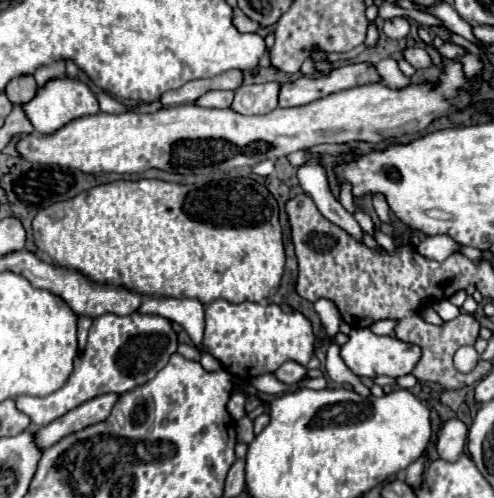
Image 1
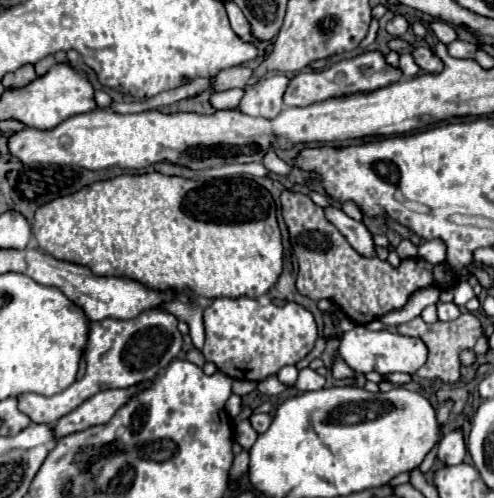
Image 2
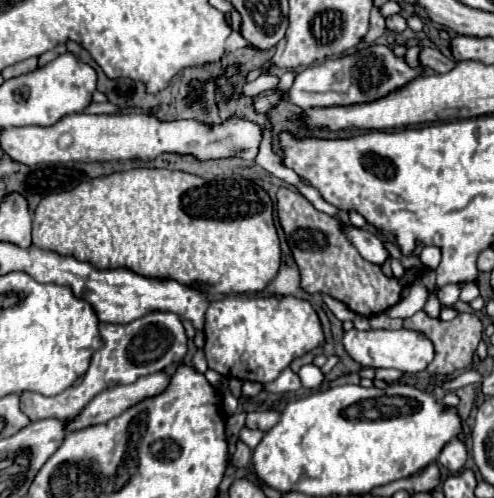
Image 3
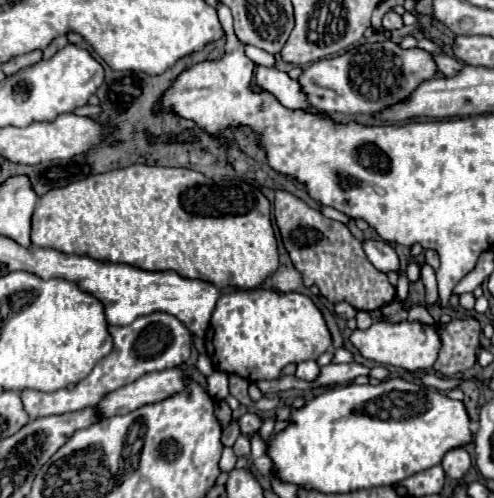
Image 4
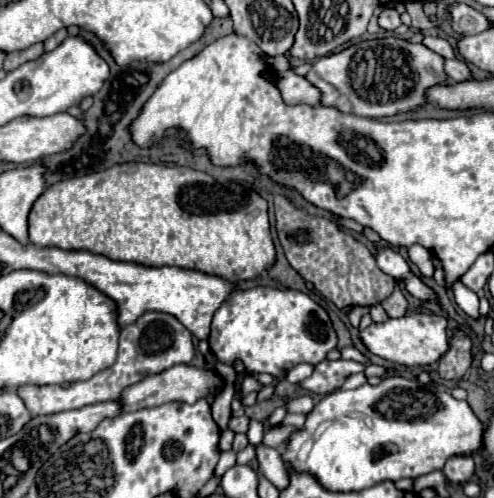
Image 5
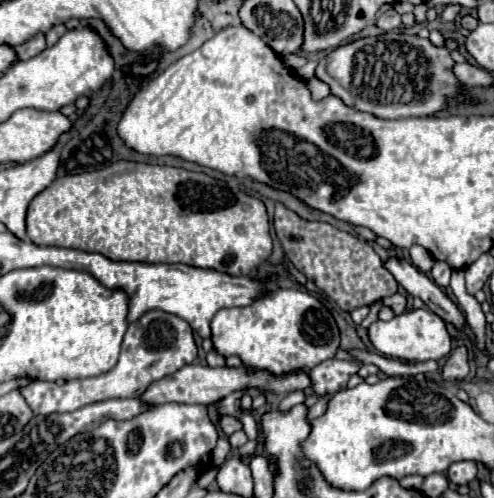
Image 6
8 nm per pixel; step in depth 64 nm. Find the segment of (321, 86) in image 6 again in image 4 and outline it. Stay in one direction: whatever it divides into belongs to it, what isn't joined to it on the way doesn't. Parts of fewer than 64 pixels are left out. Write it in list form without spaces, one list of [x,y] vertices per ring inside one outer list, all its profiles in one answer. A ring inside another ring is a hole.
[[[260,66],[256,70],[254,76],[254,84],[262,90],[268,90],[270,94],[274,94],[282,106],[286,108],[308,108],[306,96],[300,92],[300,84],[298,80],[288,78],[286,72],[280,72],[276,68],[266,68]]]

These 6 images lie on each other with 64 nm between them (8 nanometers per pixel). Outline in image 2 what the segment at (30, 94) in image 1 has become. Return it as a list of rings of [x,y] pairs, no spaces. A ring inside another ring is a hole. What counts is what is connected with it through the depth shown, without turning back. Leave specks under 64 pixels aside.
[[[28,66],[28,68],[20,68],[20,70],[4,76],[2,84],[6,90],[20,90],[20,88],[28,86],[32,80],[36,80],[36,74],[34,74],[34,68]]]

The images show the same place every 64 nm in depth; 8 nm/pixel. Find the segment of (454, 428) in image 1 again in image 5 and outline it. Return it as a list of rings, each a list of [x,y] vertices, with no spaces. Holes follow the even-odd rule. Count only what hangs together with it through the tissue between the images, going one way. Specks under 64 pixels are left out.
[[[452,456],[444,464],[442,472],[450,482],[466,482],[474,474],[474,460],[470,456]]]

